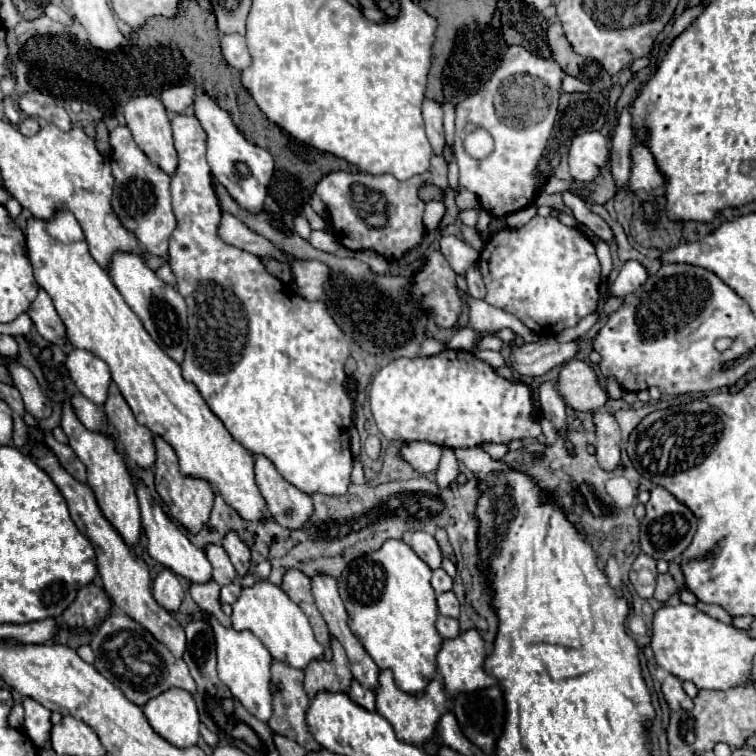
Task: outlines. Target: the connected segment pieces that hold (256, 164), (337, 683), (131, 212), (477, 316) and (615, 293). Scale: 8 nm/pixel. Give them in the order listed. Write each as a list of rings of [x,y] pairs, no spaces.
[[[198,91],[198,95],[194,95],[192,109],[208,135],[208,165],[216,181],[222,183],[230,191],[230,195],[248,211],[254,213],[262,211],[266,189],[274,173],[272,155],[266,149],[248,143],[246,137],[240,133],[240,129],[234,125],[230,113],[220,109],[208,93]]]
[[[330,635],[332,659],[314,659],[304,669],[304,689],[308,697],[316,695],[316,691],[348,691],[348,683],[352,679],[350,663],[344,647],[338,643],[334,635]]]
[[[118,125],[110,131],[112,145],[112,175],[114,175],[114,195],[112,209],[120,223],[136,235],[138,243],[150,255],[162,257],[168,253],[168,239],[176,227],[176,217],[172,213],[170,197],[170,175],[164,173],[150,157],[136,145],[132,133],[126,125]]]
[[[470,299],[470,327],[476,329],[476,331],[498,331],[498,329],[510,327],[526,343],[532,343],[532,341],[538,339],[514,315],[508,315],[506,311],[496,309],[496,307],[488,305],[486,301],[478,301],[478,299]]]
[[[626,261],[616,277],[616,281],[610,285],[610,297],[624,299],[628,293],[636,291],[644,279],[646,279],[646,269],[638,261]]]

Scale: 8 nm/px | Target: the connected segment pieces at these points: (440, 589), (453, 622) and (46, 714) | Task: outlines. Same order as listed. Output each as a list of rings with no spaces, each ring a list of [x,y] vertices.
[[[436,569],[432,575],[432,587],[436,593],[444,593],[452,589],[452,579],[444,569]]]
[[[438,615],[436,619],[436,629],[438,633],[444,637],[444,639],[452,639],[460,633],[458,629],[458,619],[452,619],[452,617],[444,617],[444,615]]]
[[[24,699],[24,731],[36,747],[44,747],[50,737],[50,711],[34,699]]]

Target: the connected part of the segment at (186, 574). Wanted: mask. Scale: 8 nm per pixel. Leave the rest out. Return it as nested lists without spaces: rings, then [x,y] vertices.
[[[142,479],[136,481],[136,495],[138,495],[138,503],[140,503],[142,527],[144,527],[144,533],[148,537],[148,553],[150,553],[150,557],[160,561],[164,567],[168,567],[176,575],[182,575],[188,581],[208,581],[212,577],[210,561],[206,559],[206,555],[196,545],[192,545],[192,541],[180,531],[180,527],[166,515],[166,511],[152,497],[148,485]]]

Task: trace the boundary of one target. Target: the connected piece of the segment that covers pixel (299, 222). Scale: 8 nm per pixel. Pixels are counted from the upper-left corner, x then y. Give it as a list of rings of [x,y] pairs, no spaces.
[[[298,215],[298,217],[294,219],[294,231],[296,231],[302,239],[308,239],[308,237],[310,237],[310,223],[308,223],[308,219],[306,219],[304,215]]]

